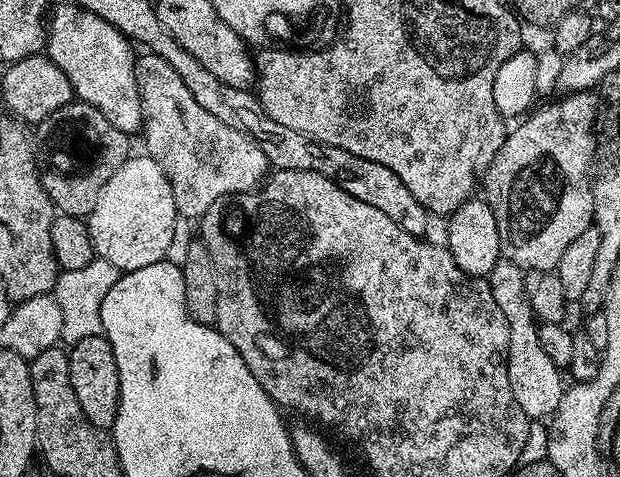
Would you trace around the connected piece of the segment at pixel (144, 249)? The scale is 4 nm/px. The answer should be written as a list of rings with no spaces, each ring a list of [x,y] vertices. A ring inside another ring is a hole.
[[[147,153],[135,156],[130,156],[101,189],[93,211],[87,217],[88,233],[96,256],[109,261],[123,273],[164,260],[178,215],[172,185],[159,161]]]

